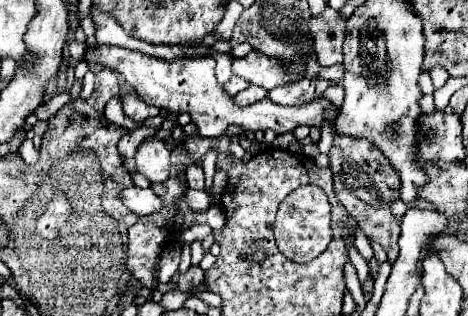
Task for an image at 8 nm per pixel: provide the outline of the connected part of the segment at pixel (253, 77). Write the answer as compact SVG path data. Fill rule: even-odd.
M251 51L241 59L233 57L231 69L233 75L239 75L249 83L259 85L267 91L277 85L285 85L301 79L301 73L305 71L305 69L293 69L293 73L285 73L285 69L277 69L277 61L273 61L271 57L261 57L261 53L257 51Z

